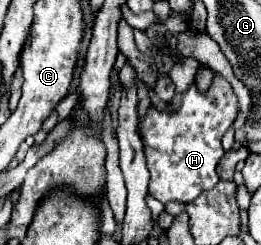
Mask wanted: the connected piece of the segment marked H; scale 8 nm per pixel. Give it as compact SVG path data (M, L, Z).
M215 72L215 84L211 84L207 92L199 92L193 82L187 92L171 98L169 108L169 112L159 112L155 106L149 106L147 114L139 116L137 124L151 172L151 194L163 204L173 200L191 202L219 182L215 168L225 154L221 138L235 120L237 96L231 84Z

